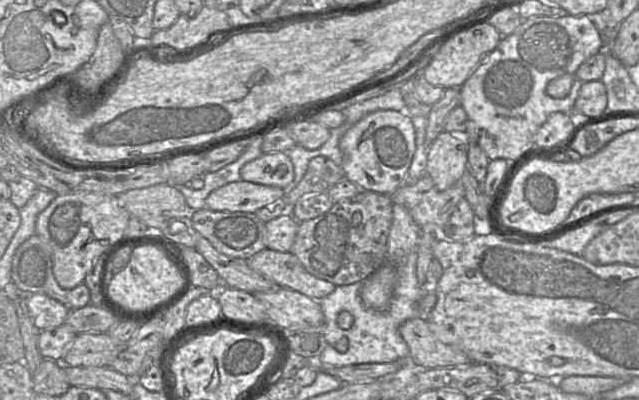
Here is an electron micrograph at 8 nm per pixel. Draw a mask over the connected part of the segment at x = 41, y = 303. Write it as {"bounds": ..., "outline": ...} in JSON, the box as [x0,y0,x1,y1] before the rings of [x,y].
{"bounds":[25,293,71,331],"outline":[[[42,293],[26,294],[25,307],[40,331],[62,326],[71,312],[57,300]]]}

